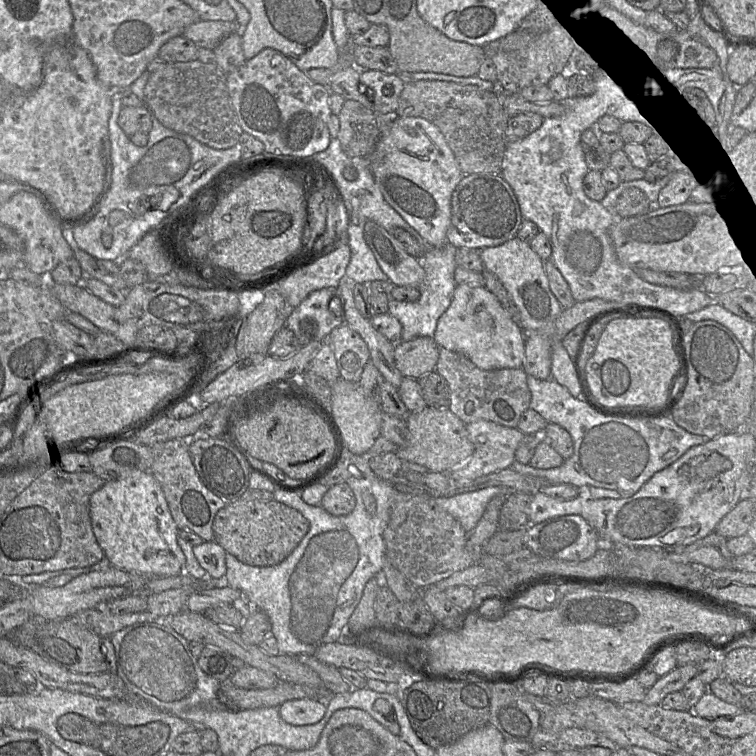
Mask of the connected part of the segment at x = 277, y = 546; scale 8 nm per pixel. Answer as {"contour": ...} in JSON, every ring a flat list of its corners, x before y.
{"contour":[[238,498,221,508,213,521,214,541,226,553,251,566,273,566,286,559,309,530,308,520,296,509,276,500]]}

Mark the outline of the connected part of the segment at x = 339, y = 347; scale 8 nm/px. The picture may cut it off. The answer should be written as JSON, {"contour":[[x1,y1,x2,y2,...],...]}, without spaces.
{"contour":[[343,323,334,328,327,336,332,346,340,378,358,383,370,354,362,337]]}

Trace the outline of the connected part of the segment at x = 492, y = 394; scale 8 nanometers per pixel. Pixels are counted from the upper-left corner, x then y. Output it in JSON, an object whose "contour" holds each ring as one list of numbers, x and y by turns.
{"contour":[[439,347,439,358,434,371,439,373,449,386,449,410,465,424,487,420,517,428,522,413,530,408,528,375,522,367,482,370,464,355]]}

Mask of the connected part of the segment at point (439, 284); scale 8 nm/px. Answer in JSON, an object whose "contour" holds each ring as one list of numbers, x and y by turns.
{"contour":[[446,242,438,247,427,245,421,261,425,271,425,277,422,283,417,287,420,297,415,302,397,301,388,294,388,313,399,320,402,325,400,341,406,342,420,336,432,337,436,330,437,322,440,316,448,309,451,304,456,282,454,272,457,267,455,262,456,247]]}

